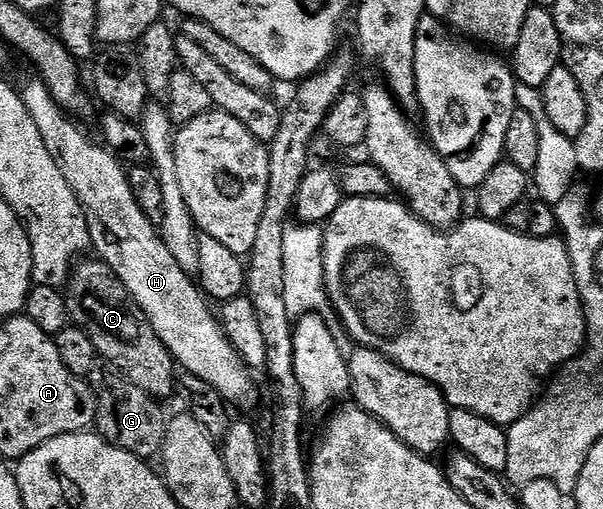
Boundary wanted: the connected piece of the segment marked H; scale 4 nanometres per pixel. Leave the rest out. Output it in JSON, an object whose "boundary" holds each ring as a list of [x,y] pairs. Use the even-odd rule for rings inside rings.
{"boundary":[[[34,80],[27,83],[25,90],[20,91],[20,96],[25,101],[27,112],[31,112],[31,120],[35,120],[35,128],[39,128],[39,136],[43,136],[43,144],[47,152],[51,152],[51,160],[59,164],[59,172],[63,172],[63,180],[71,184],[71,192],[75,192],[83,208],[92,249],[94,251],[97,249],[96,257],[106,262],[123,280],[127,292],[137,301],[139,308],[159,336],[159,340],[169,349],[174,363],[184,373],[193,374],[205,380],[207,384],[211,384],[211,387],[217,389],[229,404],[251,401],[254,375],[237,354],[235,347],[227,340],[218,315],[216,313],[213,315],[209,311],[210,303],[198,283],[175,262],[175,257],[168,252],[167,245],[161,239],[155,222],[147,217],[143,209],[139,208],[139,204],[135,202],[126,167],[119,161],[117,154],[110,152],[104,145],[96,146],[73,123],[76,121],[62,110],[44,82]]]}

